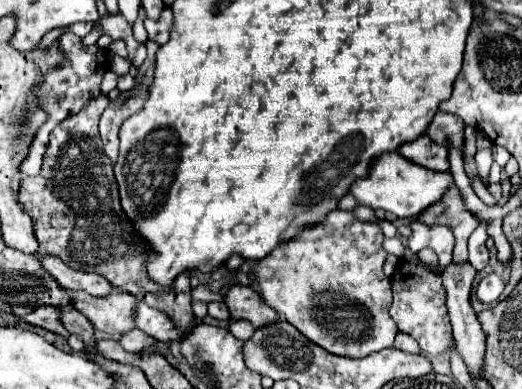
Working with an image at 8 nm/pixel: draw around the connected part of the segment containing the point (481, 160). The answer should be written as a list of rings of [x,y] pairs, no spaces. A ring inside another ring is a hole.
[[[478,151],[476,153],[476,165],[478,165],[478,173],[480,173],[480,179],[488,179],[488,173],[490,173],[490,165],[492,165],[492,155],[488,151]]]

